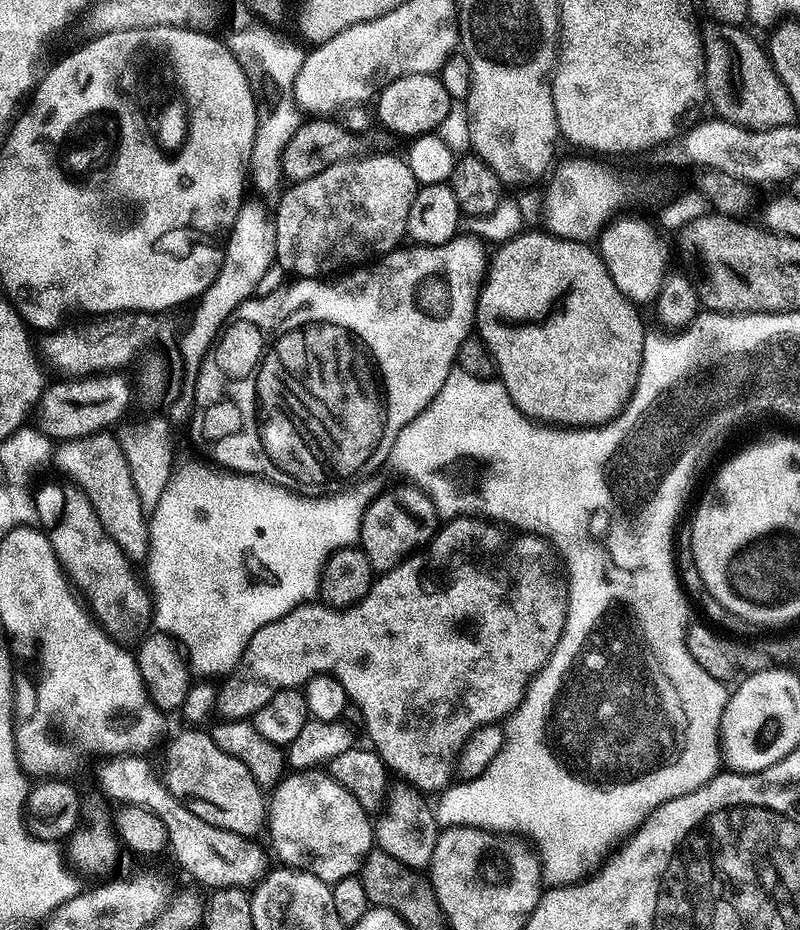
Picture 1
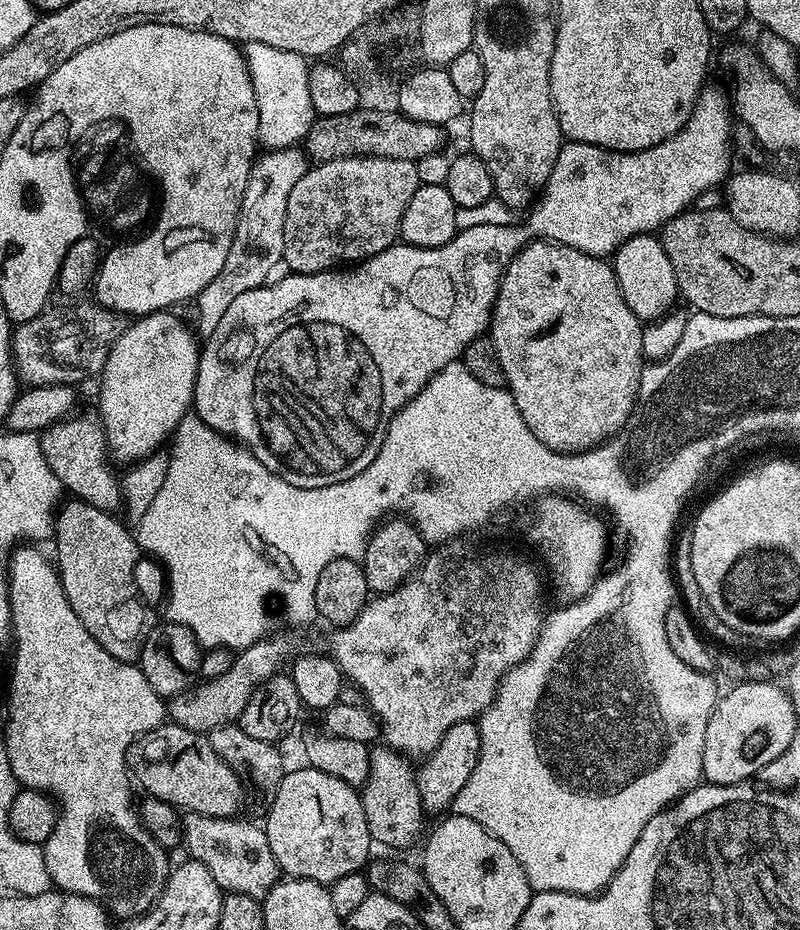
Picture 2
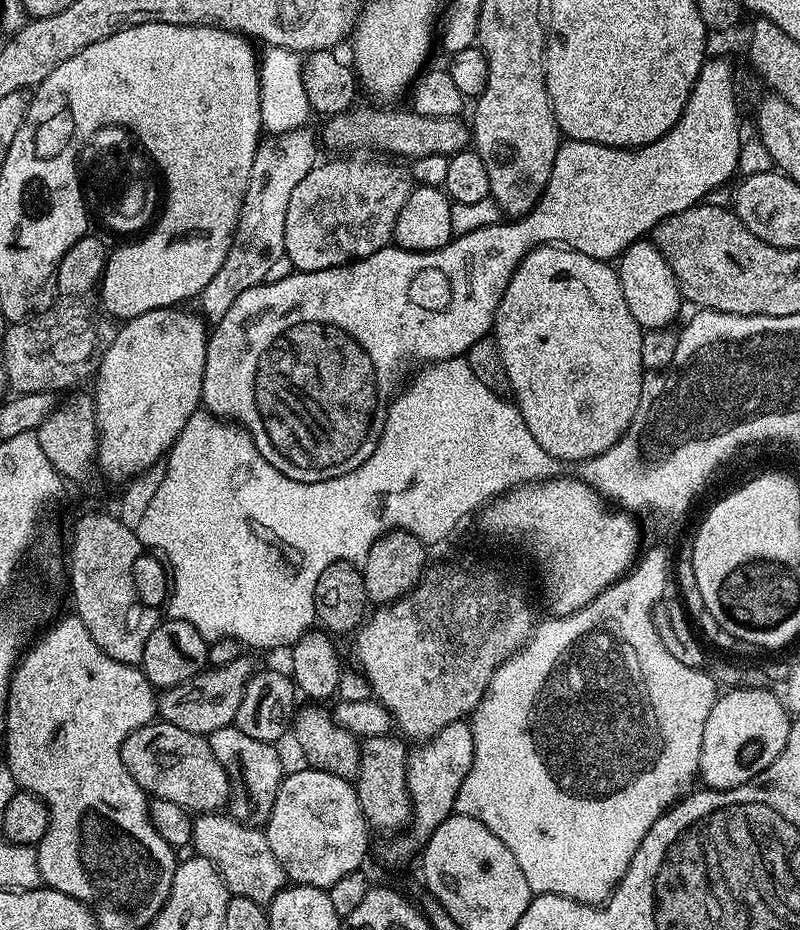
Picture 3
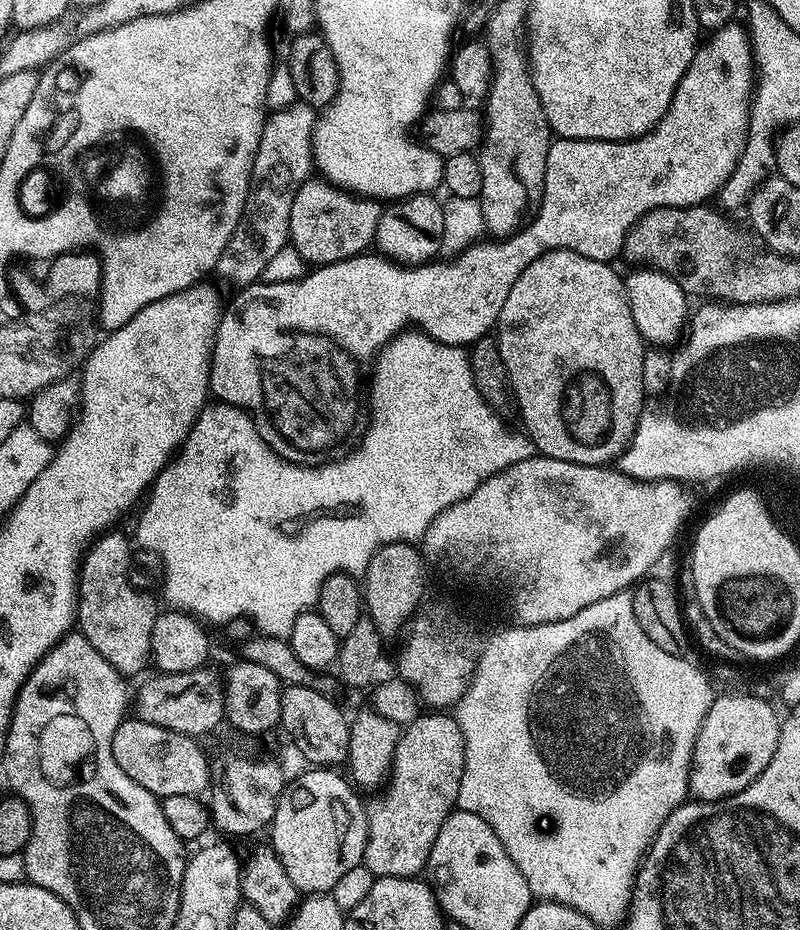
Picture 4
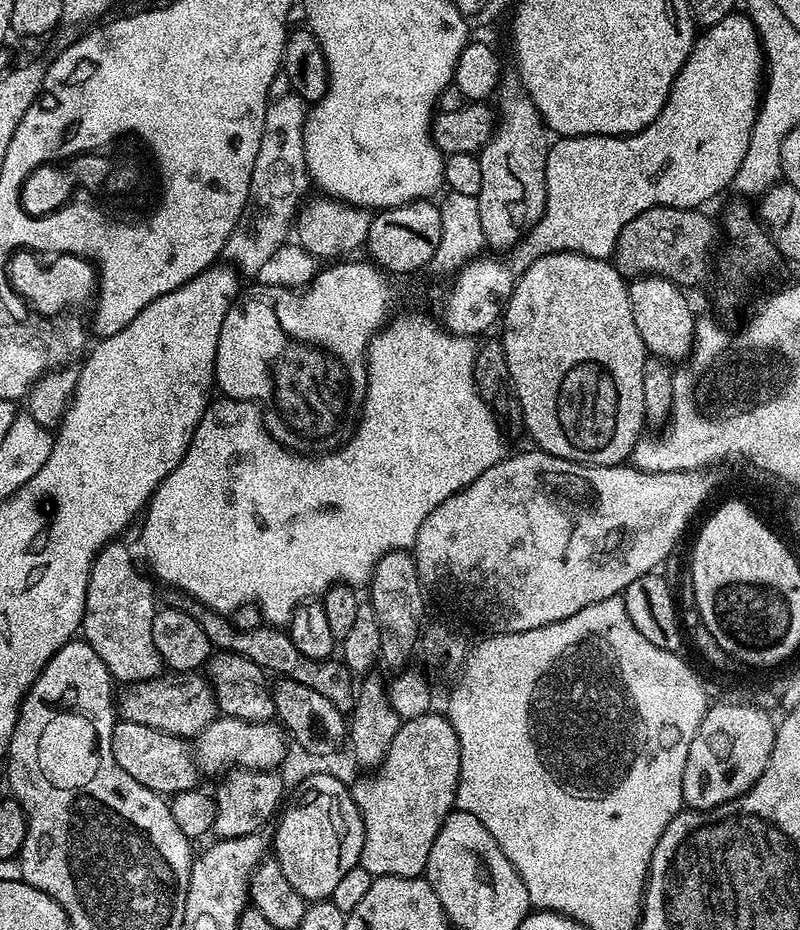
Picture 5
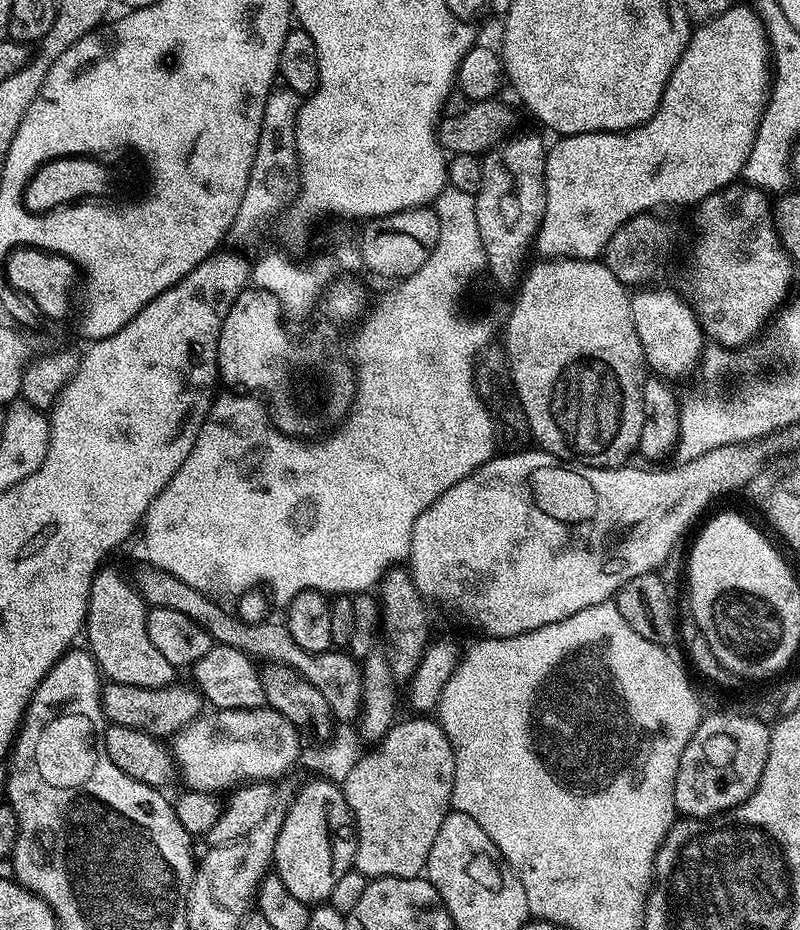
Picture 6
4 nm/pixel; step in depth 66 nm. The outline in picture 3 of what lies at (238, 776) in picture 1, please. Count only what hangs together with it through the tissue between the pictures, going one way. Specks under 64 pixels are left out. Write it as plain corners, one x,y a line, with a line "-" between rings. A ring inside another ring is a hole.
153,722
131,732
122,742
120,753
126,770
149,797
174,802
187,808
192,814
212,814
228,803
230,785
226,770
220,765
218,758
214,758
214,750
210,750
207,739
190,730
182,730
173,724

